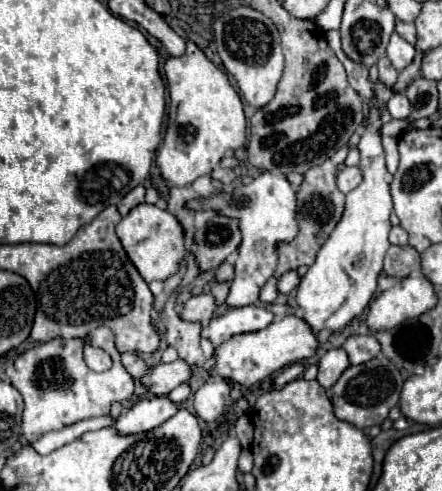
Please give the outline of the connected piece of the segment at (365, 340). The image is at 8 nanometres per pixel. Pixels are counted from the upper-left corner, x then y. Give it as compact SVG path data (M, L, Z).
M350 335L342 349L348 353L350 365L362 365L380 353L380 343L374 339L374 335Z

